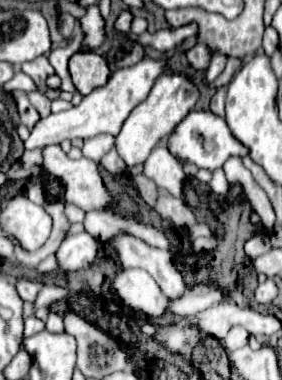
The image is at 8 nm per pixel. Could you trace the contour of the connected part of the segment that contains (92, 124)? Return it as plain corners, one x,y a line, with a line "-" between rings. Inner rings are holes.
145,57
143,61
139,61
133,67
127,69
117,69
111,79
95,89
91,95
83,97
83,101
77,107
71,107
69,111
61,111
61,113
51,113
49,117
41,119
35,129
31,131
29,139
25,141
25,149
37,149
43,145
51,145
51,143
61,143
65,139
87,139
91,137
91,131
107,131
111,135
117,135
117,131
121,131
121,123
129,117
129,111
133,111
133,107
137,107
137,103
143,103
149,95
149,91
153,89
153,83
157,81
157,77
169,67
169,59
153,59
153,57

